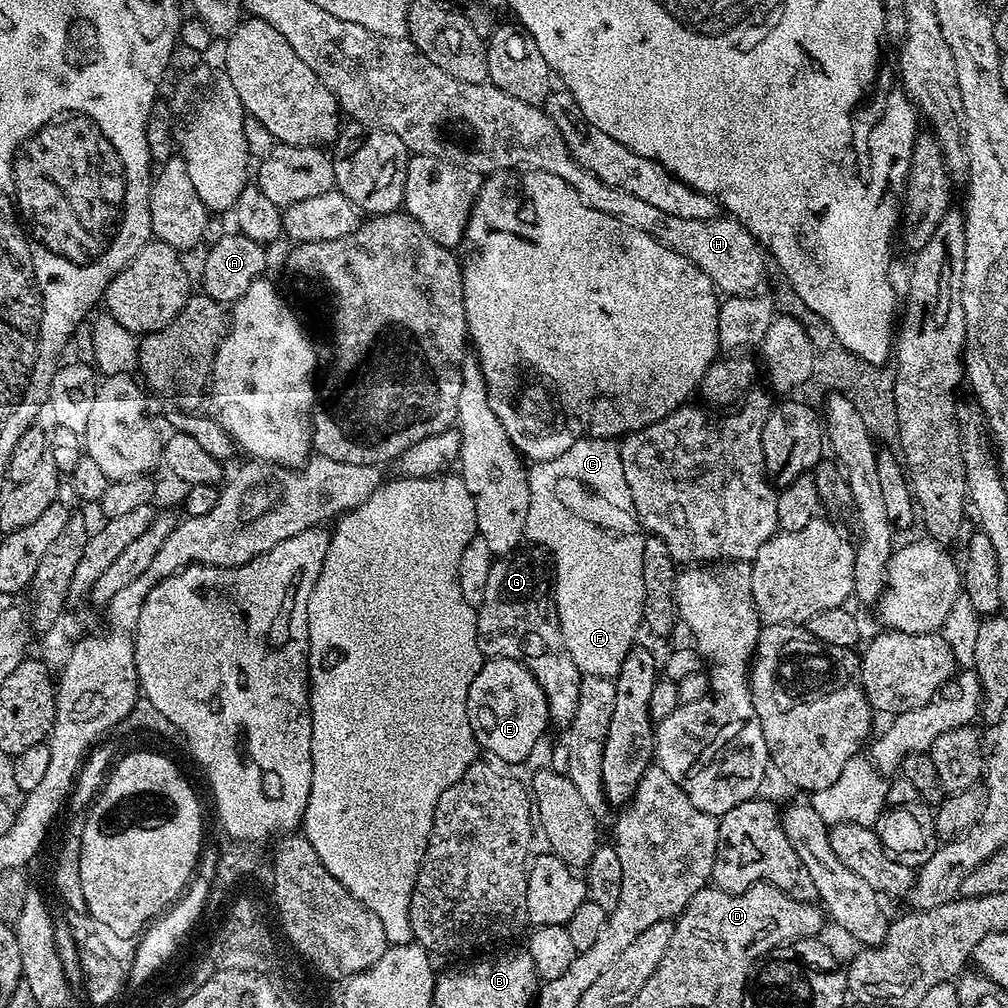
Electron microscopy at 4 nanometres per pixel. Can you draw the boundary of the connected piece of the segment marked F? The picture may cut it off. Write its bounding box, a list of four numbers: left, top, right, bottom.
[524,460,644,678]

